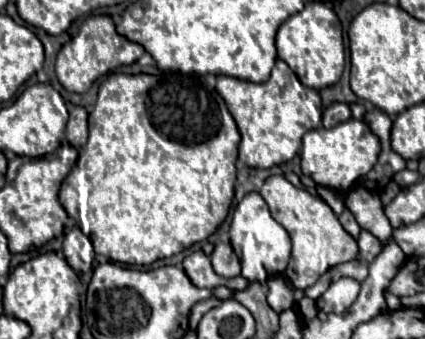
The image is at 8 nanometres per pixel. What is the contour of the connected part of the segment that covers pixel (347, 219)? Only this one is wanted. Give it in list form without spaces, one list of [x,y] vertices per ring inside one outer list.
[[[345,208],[343,214],[339,216],[339,222],[341,222],[341,226],[343,226],[351,236],[355,236],[355,238],[359,236],[359,230],[361,230],[361,228],[357,226],[357,220],[353,218],[353,214],[351,214],[347,208]]]

